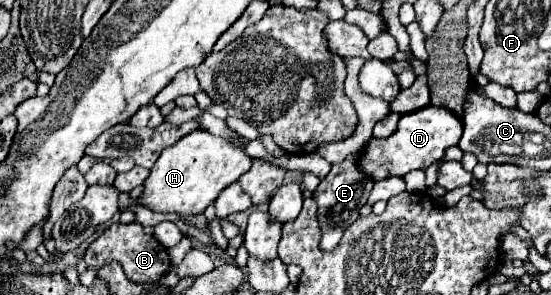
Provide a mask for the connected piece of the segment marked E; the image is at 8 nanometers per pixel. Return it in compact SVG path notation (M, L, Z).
M356 154L348 156L344 162L334 164L330 174L318 184L318 188L314 190L314 200L318 202L318 222L320 222L320 250L330 252L338 246L344 230L358 218L360 208L366 204L366 198L372 190L374 180L364 178L364 174L360 174L356 170Z

